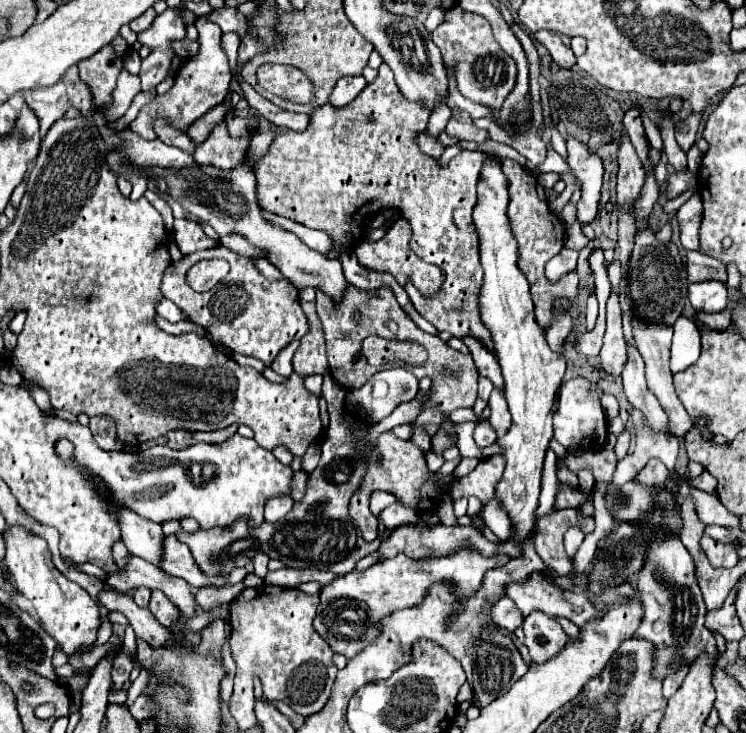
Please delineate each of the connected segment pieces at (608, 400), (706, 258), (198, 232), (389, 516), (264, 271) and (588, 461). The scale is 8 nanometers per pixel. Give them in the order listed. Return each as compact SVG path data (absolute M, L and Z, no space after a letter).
M603 395L601 405L603 405L603 411L605 411L607 419L613 419L613 417L619 415L619 403L617 403L617 399L613 395Z
M687 251L687 273L691 283L701 281L727 281L727 269L719 259L711 255L701 255L701 251Z
M185 219L175 221L173 235L175 235L175 243L179 245L181 253L185 253L185 255L195 253L195 251L199 251L199 249L215 247L215 243L217 243L215 239L211 239L211 237L205 235L205 231L201 229L199 223L185 221Z
M393 503L391 507L383 509L379 519L387 527L387 531L399 527L401 523L419 523L419 511L413 511L413 507L405 507L403 503Z
M251 259L251 263L259 269L259 273L267 279L283 279L281 271L277 271L275 265L271 265L267 259Z
M607 449L599 451L587 451L583 455L565 455L565 459L559 459L559 467L569 467L569 471L579 473L581 469L591 469L595 481L607 481L611 483L611 475L615 471L615 453Z

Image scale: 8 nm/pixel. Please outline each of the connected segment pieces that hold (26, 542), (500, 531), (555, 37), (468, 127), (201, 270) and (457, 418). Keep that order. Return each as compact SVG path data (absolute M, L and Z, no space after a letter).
M9 525L9 531L5 531L3 539L7 549L5 565L11 569L17 589L31 601L35 613L43 621L45 631L61 645L63 653L73 655L81 647L91 645L97 639L97 629L101 625L97 603L83 587L69 581L61 571L57 571L45 539L29 533L25 527L19 525Z
M495 501L495 503L485 503L483 509L481 509L481 519L487 523L487 527L501 539L505 541L509 537L509 517L507 513L501 509L501 505Z
M537 31L537 33L535 33L535 39L549 49L551 57L555 59L555 63L557 63L559 67L569 69L569 67L575 65L577 59L575 59L575 55L571 53L569 39L567 39L567 37L559 35L559 33L553 33L553 31Z
M453 111L453 117L451 117L445 133L449 137L457 137L459 141L465 139L465 141L475 141L475 143L485 143L489 139L489 131L477 129L465 111Z
M213 259L213 261L199 261L197 265L193 265L187 277L189 277L189 285L195 291L209 291L227 273L229 273L229 263L223 259Z
M455 409L451 415L449 415L451 421L455 423L465 423L465 421L477 421L473 409Z

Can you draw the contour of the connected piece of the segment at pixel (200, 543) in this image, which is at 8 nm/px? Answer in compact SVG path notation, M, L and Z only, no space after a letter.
M325 375L323 397L329 405L331 425L327 429L327 439L323 441L323 455L319 465L309 477L305 497L301 499L301 503L293 505L293 509L287 513L285 519L281 519L275 525L263 523L259 529L247 529L245 519L239 519L237 523L225 529L213 527L209 531L199 529L195 533L187 533L181 529L179 533L175 533L177 541L185 543L191 549L193 559L197 561L201 571L205 571L205 575L209 577L229 575L229 571L235 567L237 555L253 557L259 551L267 553L271 559L283 561L287 567L297 567L297 569L317 567L317 569L333 571L337 575L345 575L353 571L355 563L361 557L367 557L369 553L379 549L383 537L377 537L375 541L361 539L361 531L357 531L357 523L353 523L353 517L349 515L349 499L353 497L357 487L361 487L361 479L365 477L365 459L357 455L355 443L359 443L359 439L355 439L355 435L361 435L365 439L365 447L373 447L381 431L389 431L403 423L413 423L413 419L419 415L423 407L421 403L425 401L427 393L415 397L413 401L401 403L397 407L397 415L393 413L385 417L381 423L365 425L365 427L361 427L361 423L357 423L357 419L353 419L351 415L345 415L343 411L345 393L347 391L339 383L335 383L329 375Z

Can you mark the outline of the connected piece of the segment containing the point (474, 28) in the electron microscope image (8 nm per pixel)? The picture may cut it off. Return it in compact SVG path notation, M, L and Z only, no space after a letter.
M457 5L445 13L445 21L431 33L431 37L433 43L441 49L445 65L453 63L453 75L461 95L489 107L491 111L497 111L515 85L517 69L513 59L497 45L489 21L481 19L477 13L463 11Z

